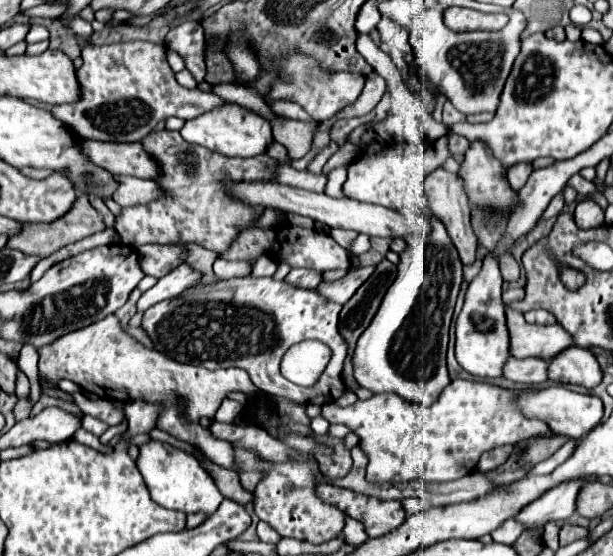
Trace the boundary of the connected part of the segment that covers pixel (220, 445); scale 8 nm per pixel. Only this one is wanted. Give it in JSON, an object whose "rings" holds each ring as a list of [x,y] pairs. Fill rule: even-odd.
{"rings":[[[114,314],[82,330],[74,330],[74,334],[66,334],[58,338],[58,342],[44,346],[42,350],[38,350],[38,353],[39,375],[50,382],[68,378],[74,384],[78,384],[82,390],[92,392],[106,400],[128,402],[130,398],[148,398],[150,402],[162,402],[164,412],[162,412],[162,418],[158,418],[158,428],[172,434],[178,440],[184,440],[202,448],[202,452],[212,462],[224,468],[232,468],[230,444],[224,440],[212,438],[210,432],[198,424],[198,418],[214,416],[220,402],[234,390],[244,392],[248,396],[262,394],[262,390],[258,390],[252,384],[246,370],[242,368],[206,370],[192,364],[180,364],[160,354],[158,350],[144,348],[140,342],[136,342],[132,336],[128,336],[120,328],[120,322]],[[178,396],[184,396],[188,400],[186,418],[180,416],[180,410],[176,406]]]}

